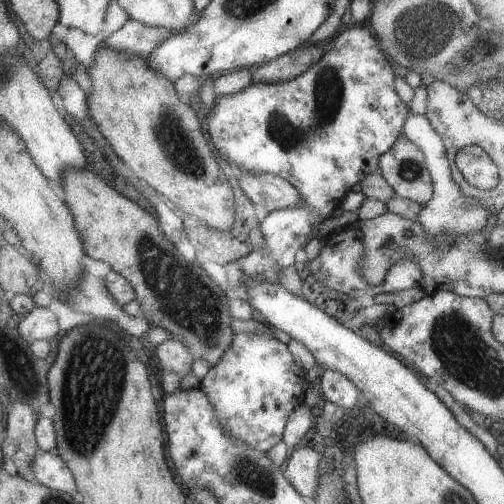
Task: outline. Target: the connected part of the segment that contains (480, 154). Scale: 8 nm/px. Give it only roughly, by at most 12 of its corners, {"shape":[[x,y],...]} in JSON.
{"shape":[[482,146],[459,150],[456,164],[477,189],[501,181],[498,164]]}

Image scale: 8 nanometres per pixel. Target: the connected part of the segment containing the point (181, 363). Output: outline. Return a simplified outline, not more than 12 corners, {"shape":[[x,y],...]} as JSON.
{"shape":[[183,342],[156,347],[161,371],[179,377],[192,372],[195,360]]}

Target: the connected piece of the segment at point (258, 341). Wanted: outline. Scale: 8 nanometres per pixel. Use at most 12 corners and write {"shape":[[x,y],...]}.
{"shape":[[238,333],[199,388],[267,453],[308,381],[287,344]]}

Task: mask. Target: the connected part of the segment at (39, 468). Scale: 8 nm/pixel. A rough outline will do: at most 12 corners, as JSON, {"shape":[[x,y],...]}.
{"shape":[[40,450],[31,470],[37,482],[69,495],[73,472],[55,452]]}

